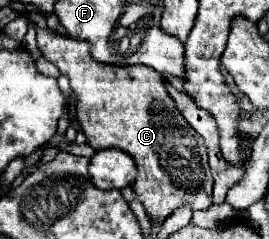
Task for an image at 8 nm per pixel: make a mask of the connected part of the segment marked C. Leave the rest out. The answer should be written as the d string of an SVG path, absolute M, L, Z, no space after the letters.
M51 28L35 30L37 48L71 80L75 114L79 128L87 136L87 144L97 150L119 148L135 158L139 174L133 188L149 218L153 222L163 222L179 206L189 206L193 210L209 208L213 176L207 164L207 148L203 138L179 116L161 74L143 64L99 64L91 56L87 40L71 40L71 36Z

